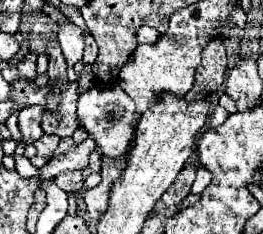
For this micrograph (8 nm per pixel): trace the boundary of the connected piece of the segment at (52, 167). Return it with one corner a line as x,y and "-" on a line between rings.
89,135
83,143
69,147
65,155
53,157
53,159
41,169
43,179
55,179
59,173
73,171
73,169
85,169
85,167
87,167
87,161
89,161
89,155
91,155
95,149
97,149
97,143
95,143
95,139

